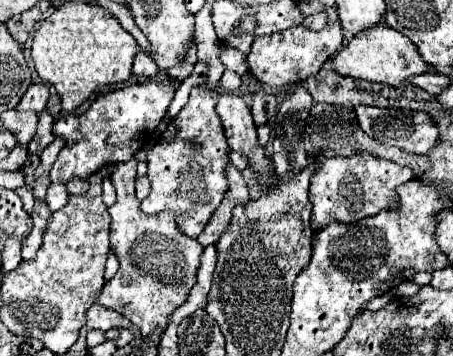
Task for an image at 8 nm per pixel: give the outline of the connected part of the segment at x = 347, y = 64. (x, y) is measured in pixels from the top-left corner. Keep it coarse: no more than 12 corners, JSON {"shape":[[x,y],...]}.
{"shape":[[375,24],[333,58],[341,76],[401,86],[429,70],[417,46]]}

